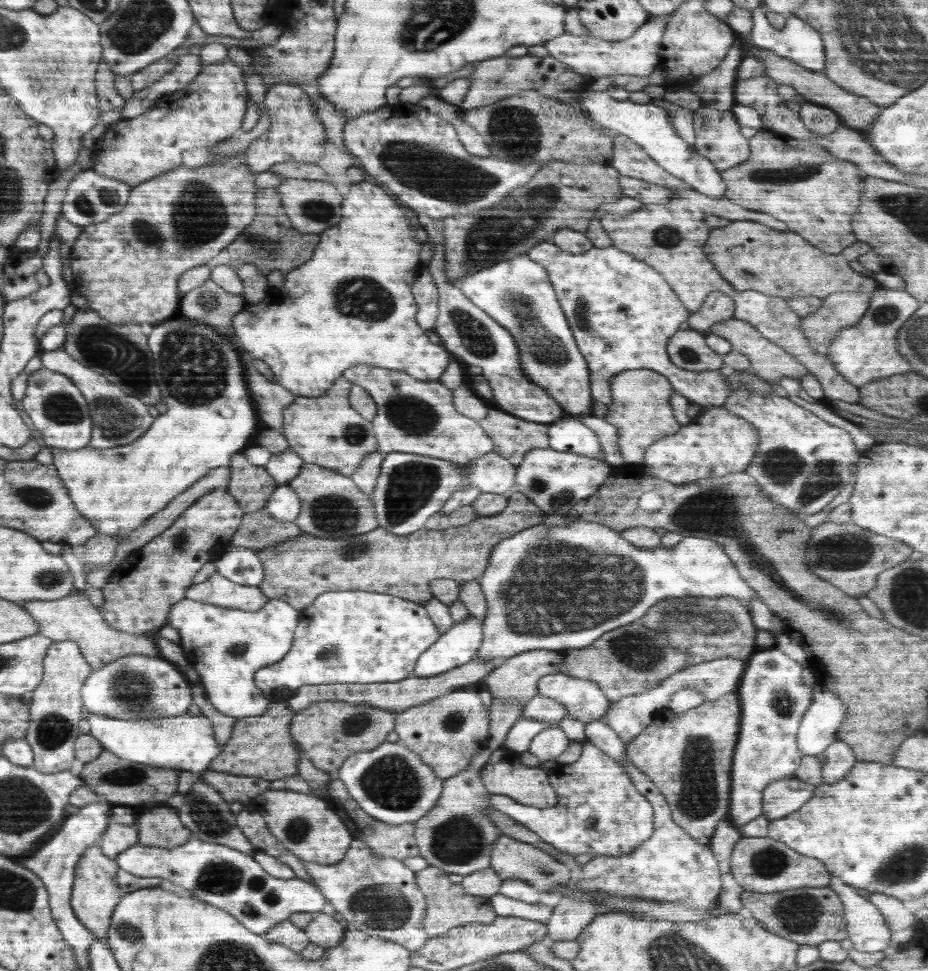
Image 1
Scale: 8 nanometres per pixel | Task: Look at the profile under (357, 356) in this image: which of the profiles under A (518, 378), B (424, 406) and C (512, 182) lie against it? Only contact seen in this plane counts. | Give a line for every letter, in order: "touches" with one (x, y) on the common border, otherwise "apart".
A: touches (448, 351)
B: touches (389, 369)
C: touches (388, 192)

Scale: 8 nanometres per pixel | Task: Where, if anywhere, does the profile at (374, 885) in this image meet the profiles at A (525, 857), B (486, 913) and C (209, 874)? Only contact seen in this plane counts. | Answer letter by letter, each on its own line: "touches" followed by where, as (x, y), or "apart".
A: apart
B: touches (425, 905)
C: touches (320, 890)

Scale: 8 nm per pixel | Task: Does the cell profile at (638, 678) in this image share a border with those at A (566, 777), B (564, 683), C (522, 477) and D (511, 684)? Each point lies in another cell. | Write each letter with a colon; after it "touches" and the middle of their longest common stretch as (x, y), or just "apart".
A: apart
B: touches (589, 680)
C: touches (601, 635)
D: touches (561, 660)

